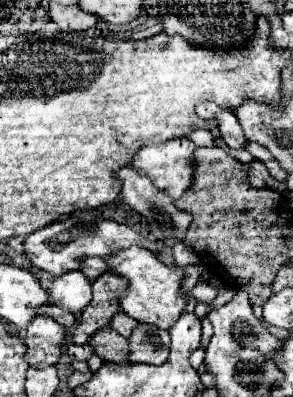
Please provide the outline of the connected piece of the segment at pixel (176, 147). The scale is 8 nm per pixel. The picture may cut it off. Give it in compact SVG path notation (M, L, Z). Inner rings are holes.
M178 137L178 139L164 141L160 145L142 147L136 153L136 157L130 163L130 167L136 169L140 175L148 175L152 179L152 183L158 189L166 191L170 197L180 199L192 187L192 179L194 179L194 151L196 151L196 145L188 137Z

